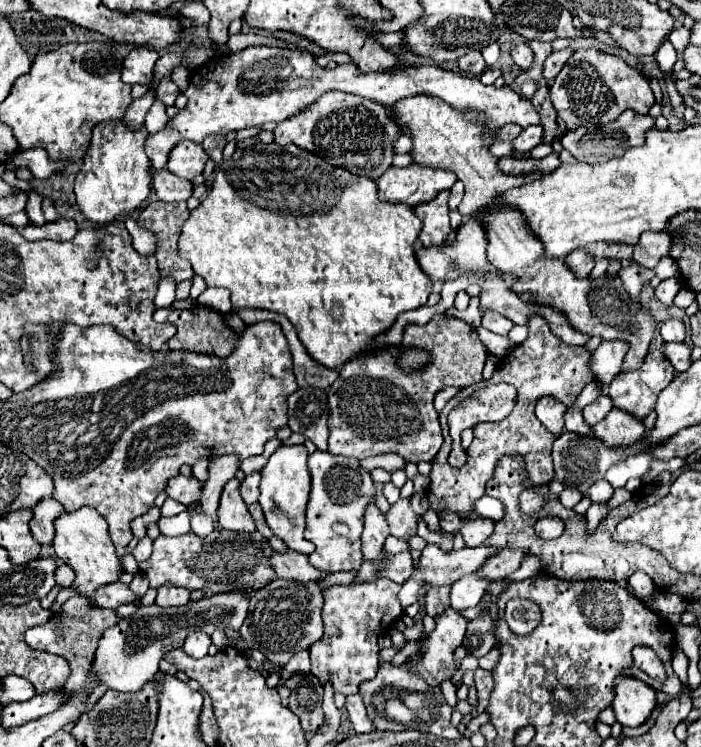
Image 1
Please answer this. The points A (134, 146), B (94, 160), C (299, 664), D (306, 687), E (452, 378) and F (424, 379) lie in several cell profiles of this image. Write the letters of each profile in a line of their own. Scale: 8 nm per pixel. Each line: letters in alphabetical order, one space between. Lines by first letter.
A B
C
D
E F

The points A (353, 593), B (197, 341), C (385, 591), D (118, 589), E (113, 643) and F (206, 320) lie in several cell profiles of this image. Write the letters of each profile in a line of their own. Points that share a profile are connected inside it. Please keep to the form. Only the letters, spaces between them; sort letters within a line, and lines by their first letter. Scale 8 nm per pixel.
A C
B F
D
E

